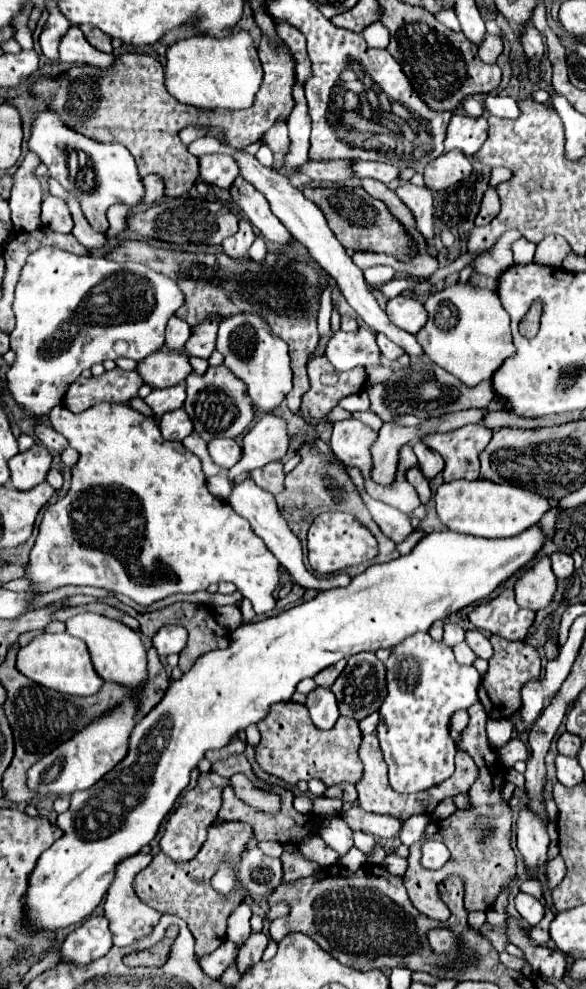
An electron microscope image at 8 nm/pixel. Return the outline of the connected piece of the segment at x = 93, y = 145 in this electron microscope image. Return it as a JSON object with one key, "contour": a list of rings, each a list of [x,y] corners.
{"contour":[[[50,110],[36,112],[30,132],[30,150],[36,152],[42,164],[50,168],[50,176],[60,180],[60,184],[78,198],[86,220],[96,232],[104,232],[108,228],[106,212],[110,206],[128,204],[130,208],[136,208],[144,202],[146,188],[128,148],[120,144],[100,144],[92,138],[86,138],[64,126],[60,116]]]}

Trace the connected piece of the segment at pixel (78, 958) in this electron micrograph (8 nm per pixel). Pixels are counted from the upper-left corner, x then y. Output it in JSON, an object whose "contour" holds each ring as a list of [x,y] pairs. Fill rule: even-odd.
{"contour":[[[90,916],[84,920],[60,946],[60,962],[86,966],[112,948],[112,932],[108,930],[108,920],[104,916]]]}

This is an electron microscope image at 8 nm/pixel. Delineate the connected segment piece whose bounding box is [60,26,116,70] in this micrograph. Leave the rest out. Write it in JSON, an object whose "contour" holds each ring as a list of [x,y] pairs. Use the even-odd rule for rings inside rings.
{"contour":[[[70,26],[66,36],[60,42],[60,60],[70,64],[90,64],[96,68],[112,68],[116,62],[114,54],[104,54],[94,46],[88,46],[82,30],[78,26]]]}

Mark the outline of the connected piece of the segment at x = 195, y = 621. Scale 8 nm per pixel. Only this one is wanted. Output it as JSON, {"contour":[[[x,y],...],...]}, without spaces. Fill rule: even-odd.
{"contour":[[[176,602],[176,604],[170,604],[170,606],[166,606],[166,608],[162,608],[162,610],[156,610],[156,612],[144,612],[144,614],[138,612],[138,620],[140,620],[140,624],[142,624],[140,630],[142,630],[146,636],[158,632],[158,630],[160,630],[162,626],[166,626],[166,624],[182,624],[182,626],[188,630],[188,644],[186,644],[184,650],[182,650],[182,666],[180,666],[182,672],[188,672],[190,666],[194,664],[194,660],[196,660],[200,654],[204,654],[204,652],[208,652],[208,650],[216,650],[216,648],[228,648],[228,644],[230,644],[230,640],[228,640],[228,630],[222,628],[222,626],[216,622],[216,616],[212,614],[210,606],[206,606],[206,604]]]}

